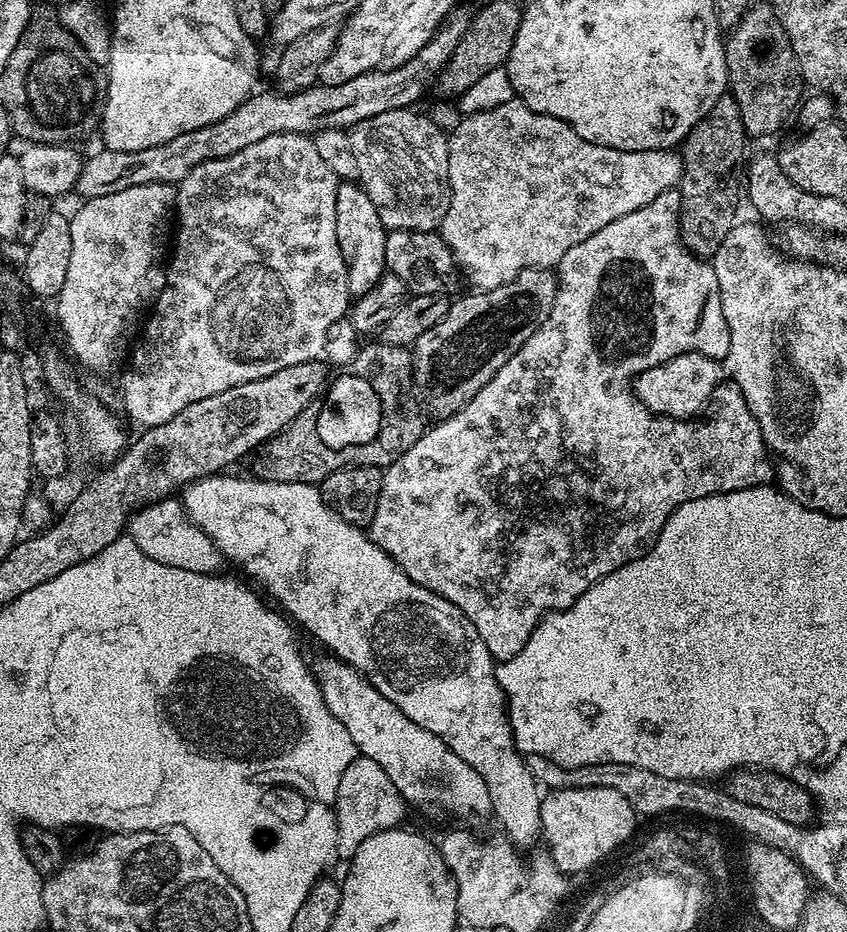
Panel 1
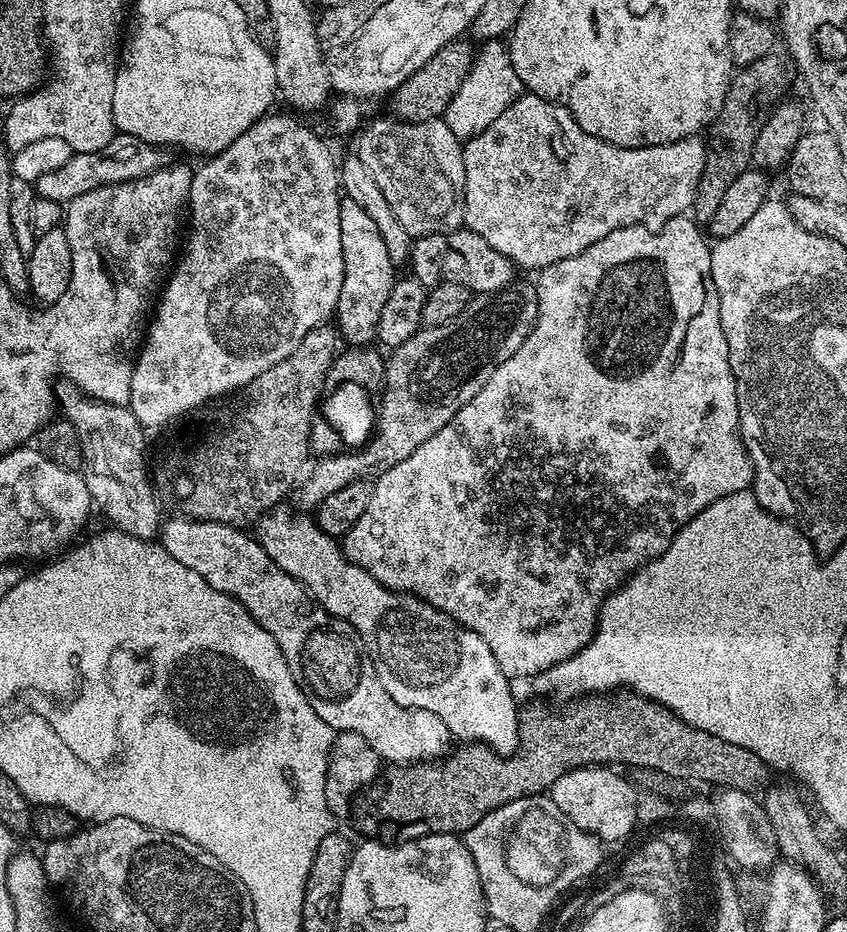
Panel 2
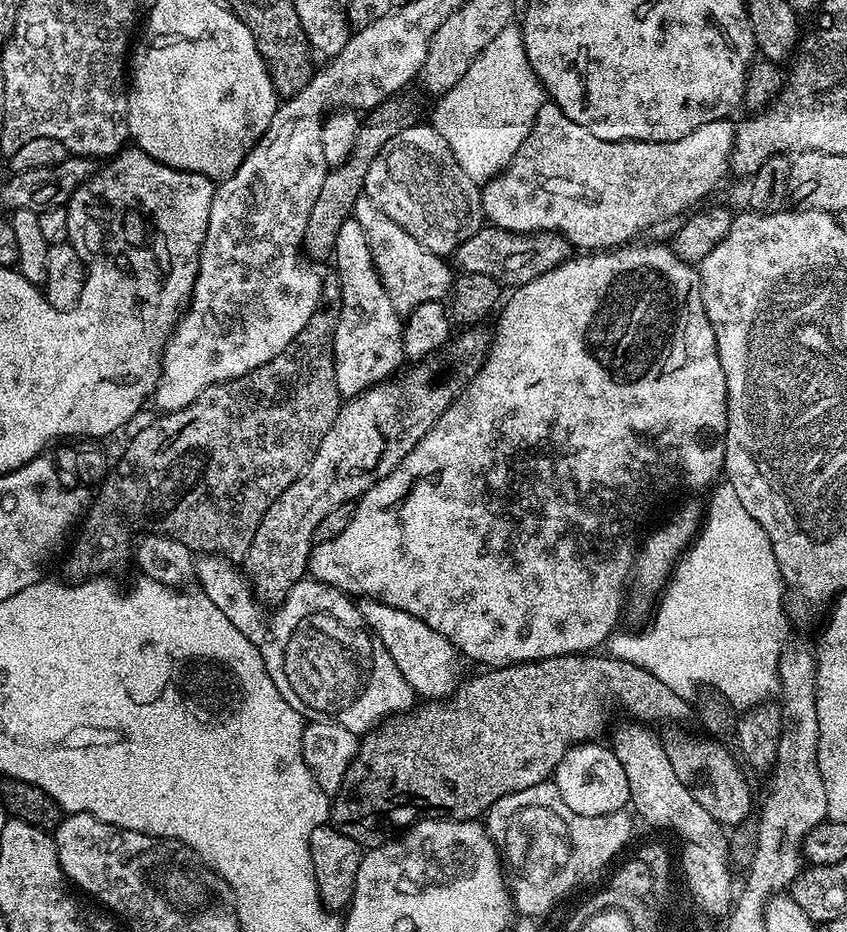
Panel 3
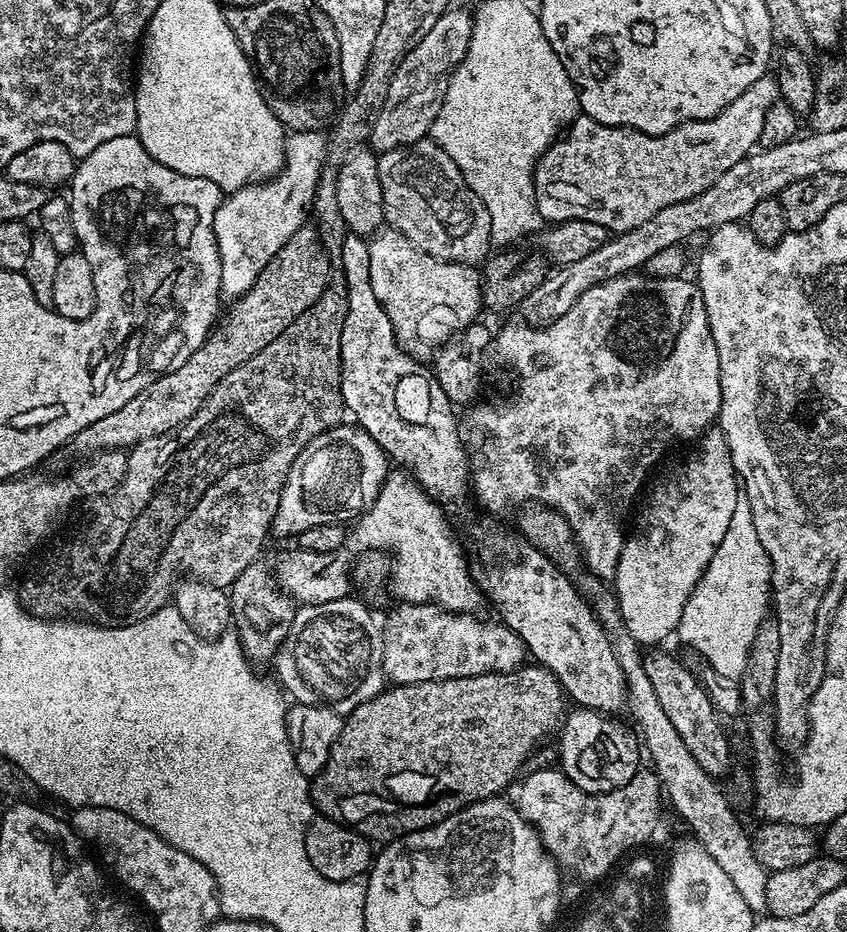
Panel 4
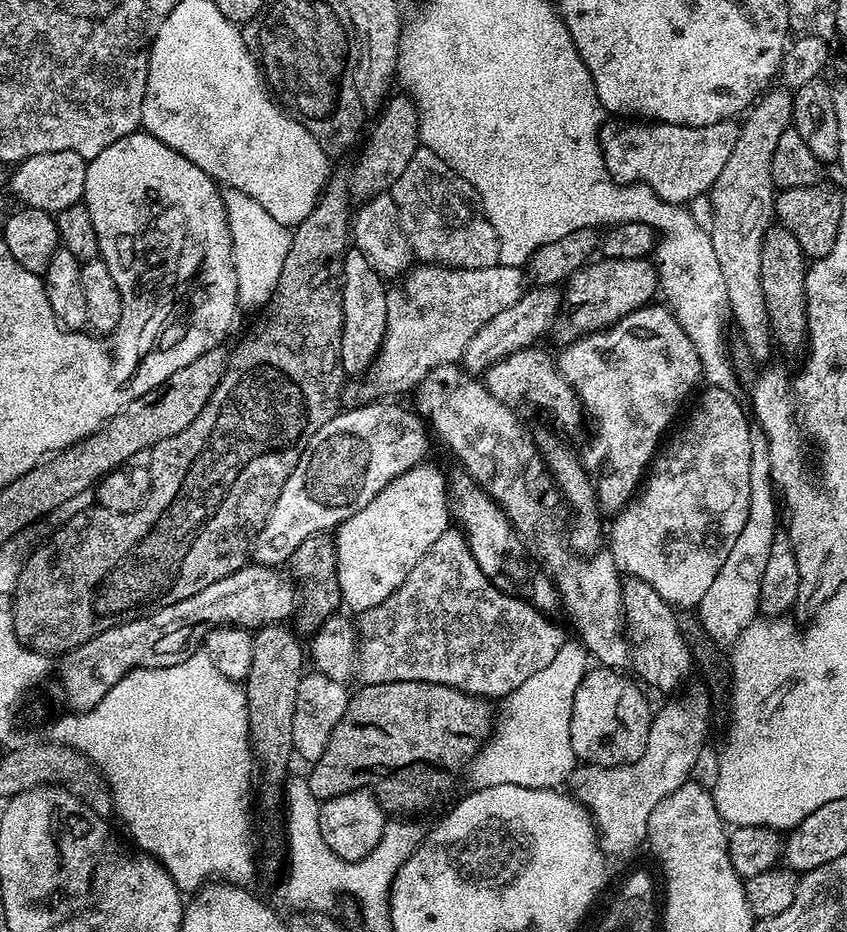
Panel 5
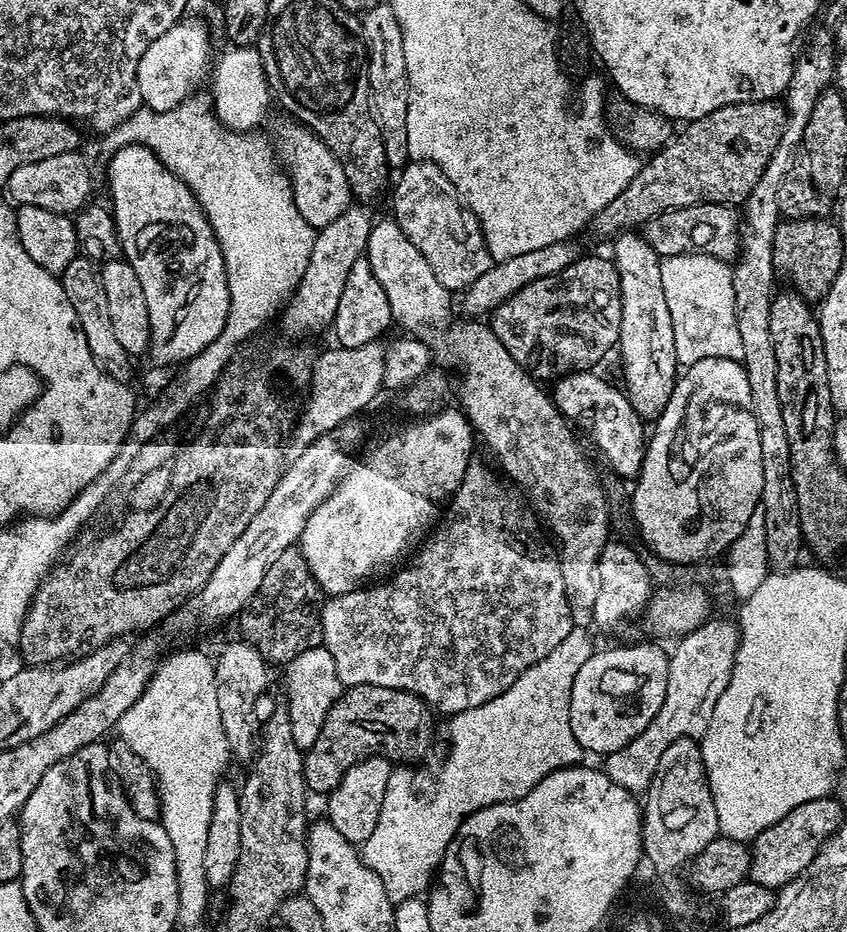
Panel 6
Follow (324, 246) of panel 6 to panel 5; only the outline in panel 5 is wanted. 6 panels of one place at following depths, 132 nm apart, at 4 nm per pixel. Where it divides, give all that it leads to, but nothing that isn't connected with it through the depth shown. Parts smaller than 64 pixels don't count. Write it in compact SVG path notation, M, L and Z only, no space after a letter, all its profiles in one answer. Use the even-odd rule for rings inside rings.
M393 95L379 111L377 116L380 117L377 118L372 133L370 128L359 149L360 157L352 168L352 176L347 177L348 195L353 201L367 201L377 193L387 193L391 190L394 182L402 178L402 170L406 170L410 158L414 158L417 148L421 147L416 104L411 96L399 95Z

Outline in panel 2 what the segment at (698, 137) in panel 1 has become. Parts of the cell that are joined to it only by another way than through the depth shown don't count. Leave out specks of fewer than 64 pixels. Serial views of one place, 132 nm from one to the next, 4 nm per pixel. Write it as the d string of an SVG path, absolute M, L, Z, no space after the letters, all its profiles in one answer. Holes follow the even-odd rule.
M770 55L750 68L739 69L733 75L732 83L726 90L726 102L722 102L718 118L714 118L706 129L708 157L702 170L702 178L698 182L698 194L694 205L694 216L697 221L708 222L711 219L721 205L722 198L726 197L727 187L752 164L754 138L758 134L762 120L760 92L764 96L778 95L784 88L784 79L788 76L778 56Z

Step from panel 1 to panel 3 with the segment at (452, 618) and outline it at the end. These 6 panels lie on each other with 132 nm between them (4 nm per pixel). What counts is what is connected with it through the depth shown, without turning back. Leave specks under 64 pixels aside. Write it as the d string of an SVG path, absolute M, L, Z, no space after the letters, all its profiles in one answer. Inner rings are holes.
M364 598L359 601L358 607L362 618L372 629L372 635L386 646L390 658L394 658L394 666L402 670L402 678L406 678L417 697L448 698L455 693L461 679L460 668L456 665L458 652L447 638L438 634L438 630L430 630L426 622L380 600Z

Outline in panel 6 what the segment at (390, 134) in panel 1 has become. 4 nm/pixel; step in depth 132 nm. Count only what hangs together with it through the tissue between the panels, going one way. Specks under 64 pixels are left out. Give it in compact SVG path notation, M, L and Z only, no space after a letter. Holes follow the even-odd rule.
M412 160L399 169L392 192L392 212L395 222L422 252L444 287L463 290L470 287L494 263L490 250L484 241L484 232L476 215L468 209L454 190L450 178L434 166L434 162ZM396 184L396 189L395 188Z

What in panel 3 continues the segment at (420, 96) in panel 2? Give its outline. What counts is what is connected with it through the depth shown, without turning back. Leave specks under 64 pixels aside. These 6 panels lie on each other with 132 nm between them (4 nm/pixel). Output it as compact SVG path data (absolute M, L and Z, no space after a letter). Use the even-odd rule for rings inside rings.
M397 94L386 98L378 106L367 109L368 116L359 121L357 136L354 138L353 149L350 150L349 156L336 167L329 167L326 178L322 181L322 190L318 190L318 198L314 201L314 206L310 210L310 222L304 235L304 248L307 255L312 258L316 256L332 256L332 247L338 238L338 229L342 222L352 219L354 202L358 202L364 190L364 179L366 170L370 170L370 162L386 146L394 134L402 134L410 126L421 123L420 104L408 94Z

